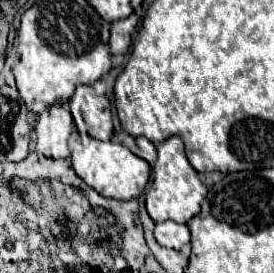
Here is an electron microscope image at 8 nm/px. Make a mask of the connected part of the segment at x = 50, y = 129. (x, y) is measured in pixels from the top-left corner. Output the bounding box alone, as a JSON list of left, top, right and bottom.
[37,106,73,158]

